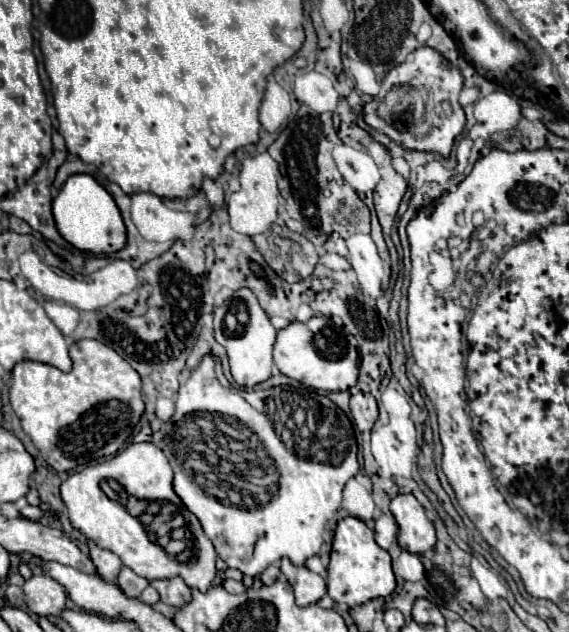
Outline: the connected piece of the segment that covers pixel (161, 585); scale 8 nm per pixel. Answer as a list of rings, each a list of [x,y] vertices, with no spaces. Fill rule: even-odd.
[[[180,576],[162,578],[162,580],[150,580],[150,584],[158,590],[162,602],[166,602],[170,606],[176,606],[176,608],[182,608],[192,598],[190,588],[184,584],[184,580],[180,580]]]

